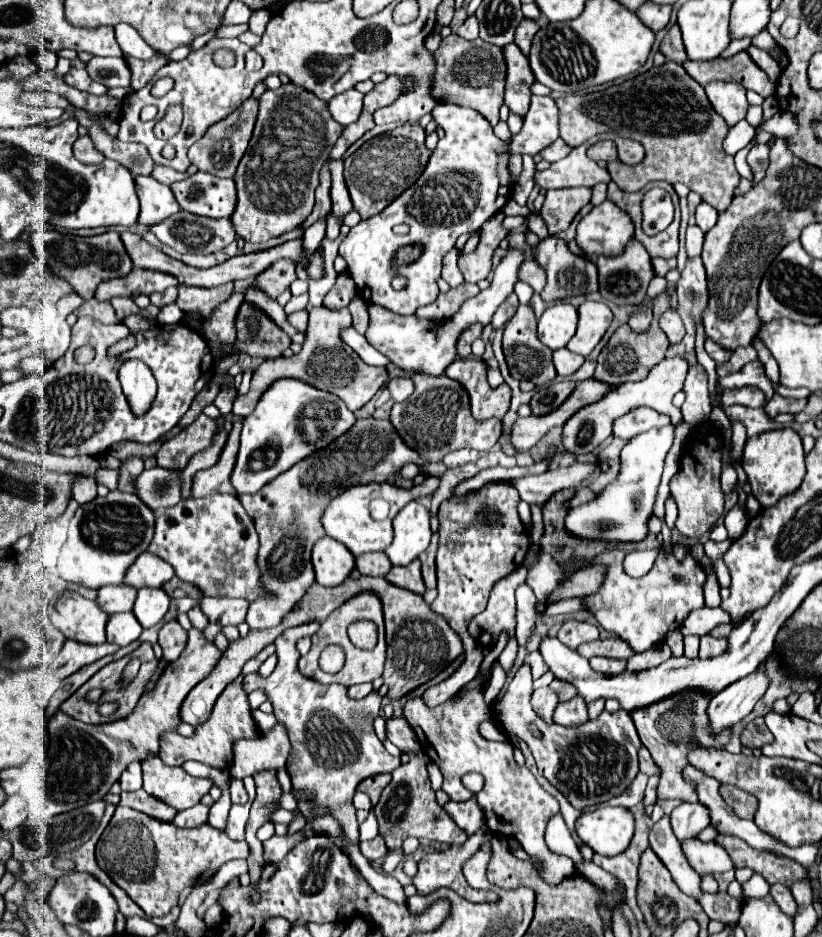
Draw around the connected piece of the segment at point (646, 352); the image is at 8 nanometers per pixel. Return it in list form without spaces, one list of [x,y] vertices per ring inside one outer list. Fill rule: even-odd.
[[[673,282],[673,284],[667,286],[667,290],[663,294],[653,298],[653,322],[645,332],[633,332],[629,326],[621,326],[621,328],[615,330],[615,334],[609,338],[607,346],[599,354],[597,368],[595,368],[595,374],[593,374],[595,380],[611,384],[611,386],[613,384],[623,384],[623,382],[637,382],[637,380],[643,380],[649,374],[649,370],[665,358],[665,352],[669,348],[669,340],[661,332],[657,320],[663,312],[667,312],[671,308],[669,306],[669,296],[671,296],[671,292],[675,292],[675,288],[677,288],[677,284]]]

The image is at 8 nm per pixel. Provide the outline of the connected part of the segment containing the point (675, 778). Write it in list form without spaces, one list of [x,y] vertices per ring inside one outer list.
[[[693,692],[693,706],[691,698],[687,696],[671,696],[671,700],[663,700],[659,704],[651,704],[651,708],[639,708],[631,712],[643,746],[647,746],[661,770],[657,800],[695,802],[695,788],[691,788],[691,784],[687,784],[681,776],[681,768],[687,762],[687,748],[691,748],[691,744],[715,744],[715,748],[723,748],[731,738],[731,730],[723,732],[723,736],[707,736],[707,700],[711,700],[711,696]]]

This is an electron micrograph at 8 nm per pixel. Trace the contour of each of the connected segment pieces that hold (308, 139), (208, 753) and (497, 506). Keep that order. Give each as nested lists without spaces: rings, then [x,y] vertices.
[[[281,84],[277,90],[267,90],[259,98],[259,116],[253,138],[233,178],[237,186],[237,206],[231,214],[231,222],[239,238],[247,242],[267,242],[269,238],[277,238],[289,230],[295,230],[311,214],[321,166],[325,164],[333,144],[341,136],[341,130],[343,126],[337,124],[327,112],[327,104],[313,92],[303,90],[297,84]]]
[[[239,674],[219,696],[215,702],[215,708],[211,712],[211,718],[207,724],[197,726],[195,734],[191,738],[185,738],[177,732],[165,732],[159,738],[159,758],[165,760],[169,766],[183,766],[185,758],[193,758],[197,762],[203,762],[207,766],[219,768],[219,770],[229,770],[233,764],[233,742],[241,738],[255,738],[259,734],[253,718],[251,718],[251,708],[247,702],[247,694],[243,692],[243,674]]]
[[[499,482],[485,490],[475,492],[475,496],[453,496],[451,500],[441,502],[439,506],[439,550],[437,550],[437,590],[439,596],[431,608],[445,616],[455,632],[461,634],[465,646],[465,662],[459,670],[447,680],[431,686],[423,694],[423,702],[429,708],[435,708],[449,698],[453,698],[465,684],[469,684],[483,660],[483,648],[479,642],[469,636],[467,624],[473,616],[483,612],[489,600],[489,592],[497,580],[515,572],[527,552],[529,552],[529,532],[523,528],[517,514],[519,494],[513,492],[507,484]]]

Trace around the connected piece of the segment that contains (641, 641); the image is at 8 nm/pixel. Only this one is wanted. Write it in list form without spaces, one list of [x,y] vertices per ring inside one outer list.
[[[611,550],[593,560],[593,564],[607,564],[609,574],[601,590],[597,594],[583,598],[583,602],[589,606],[589,612],[607,632],[617,634],[631,646],[635,654],[639,654],[649,650],[651,646],[661,644],[667,632],[677,630],[691,610],[705,606],[703,584],[707,576],[703,572],[703,566],[695,562],[691,554],[687,554],[683,562],[677,562],[673,554],[671,556],[659,554],[655,566],[643,578],[627,576],[623,572],[623,558],[625,554],[621,550]]]

